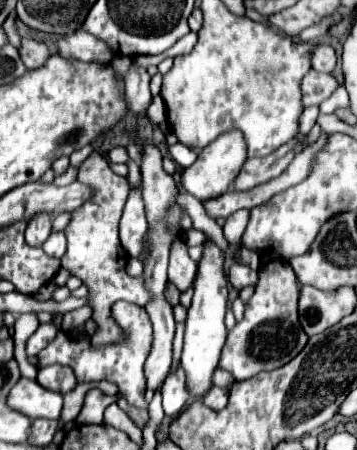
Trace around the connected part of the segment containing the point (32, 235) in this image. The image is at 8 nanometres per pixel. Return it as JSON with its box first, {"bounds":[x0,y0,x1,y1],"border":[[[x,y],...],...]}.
{"bounds":[25,214,51,246],"border":[[[39,214],[37,218],[33,218],[33,222],[27,224],[27,230],[25,230],[25,242],[29,246],[43,246],[45,240],[49,238],[51,234],[51,218],[49,214]]]}

